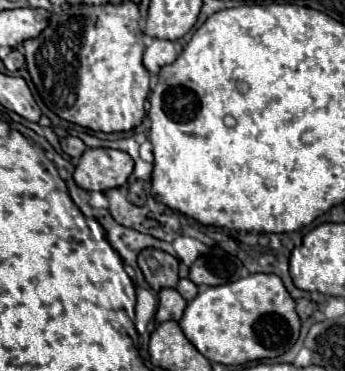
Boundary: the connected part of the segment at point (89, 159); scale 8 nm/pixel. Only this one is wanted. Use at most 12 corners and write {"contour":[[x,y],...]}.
{"contour":[[88,148],[74,170],[84,190],[126,184],[134,160],[114,148]]}

